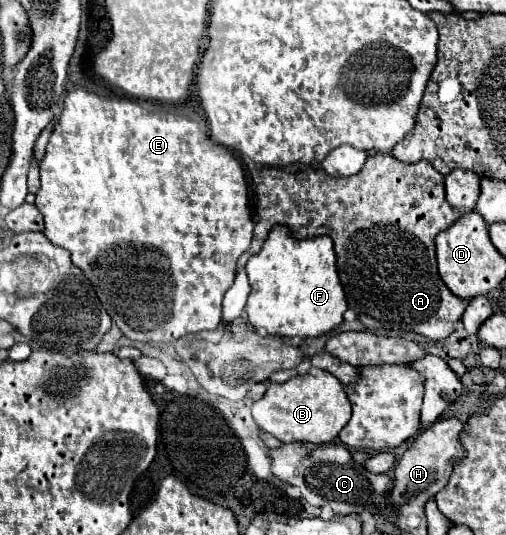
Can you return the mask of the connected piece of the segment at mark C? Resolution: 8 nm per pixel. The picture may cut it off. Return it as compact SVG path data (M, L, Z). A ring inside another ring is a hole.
M302 442L282 444L280 448L268 448L272 460L272 474L290 484L300 488L302 496L312 506L330 506L334 514L378 514L382 518L392 516L392 502L390 502L390 488L392 480L386 474L372 474L362 464L354 464L350 452L342 444L324 444L312 446Z

